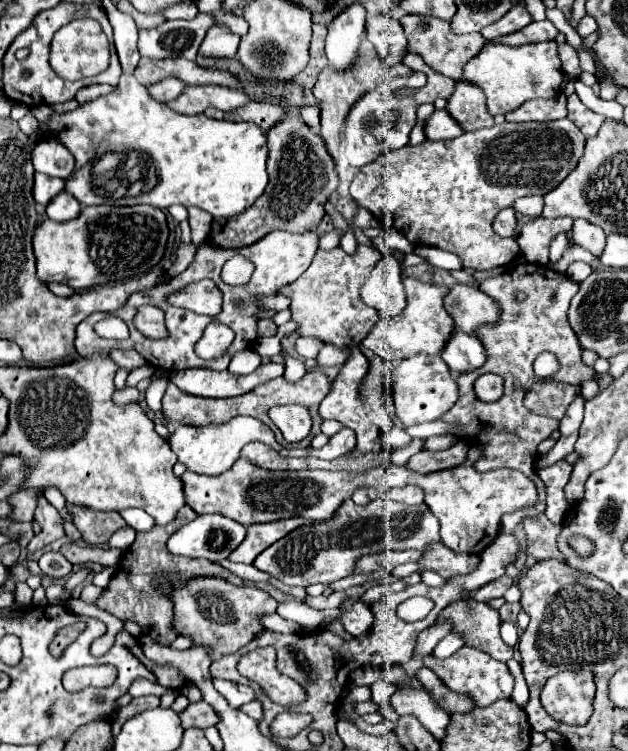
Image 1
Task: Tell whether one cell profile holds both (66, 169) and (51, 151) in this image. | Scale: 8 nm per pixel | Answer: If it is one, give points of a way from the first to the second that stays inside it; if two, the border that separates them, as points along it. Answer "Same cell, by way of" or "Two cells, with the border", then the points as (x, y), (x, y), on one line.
Same cell, by way of (64, 171), (52, 169)

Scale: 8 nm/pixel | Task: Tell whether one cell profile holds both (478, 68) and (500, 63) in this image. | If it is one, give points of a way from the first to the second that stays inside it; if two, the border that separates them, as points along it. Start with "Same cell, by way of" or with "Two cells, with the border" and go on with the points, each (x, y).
Same cell, by way of (489, 65)

